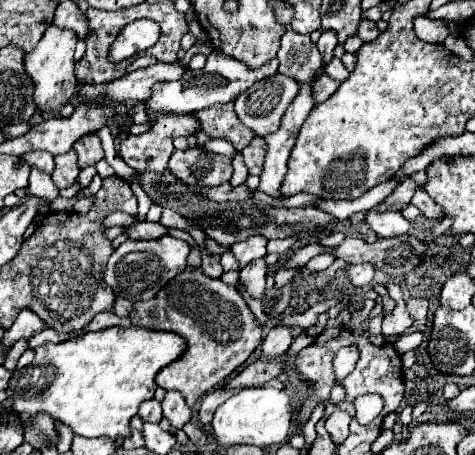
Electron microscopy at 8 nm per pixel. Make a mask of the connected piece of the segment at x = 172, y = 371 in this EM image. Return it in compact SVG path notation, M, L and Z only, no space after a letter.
M186 267L154 299L134 303L130 321L134 327L174 331L186 339L186 353L158 373L156 385L166 391L180 391L188 407L194 407L200 397L236 371L262 341L262 325L236 287L222 283L222 279L212 279L196 267Z

